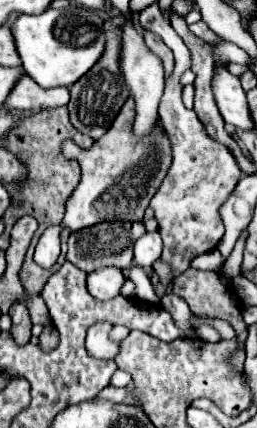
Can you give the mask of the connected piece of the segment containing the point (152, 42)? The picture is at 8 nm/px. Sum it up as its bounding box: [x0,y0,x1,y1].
[144,32,174,78]

